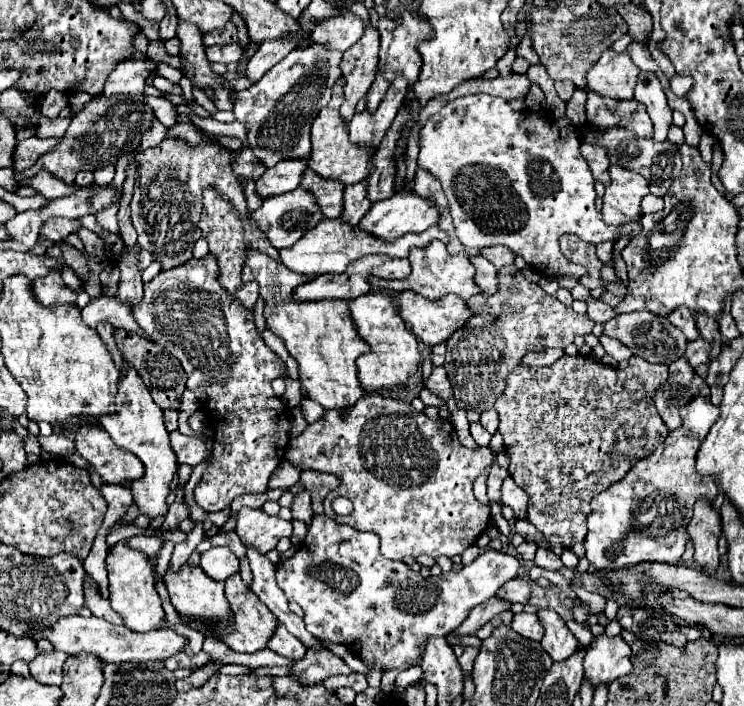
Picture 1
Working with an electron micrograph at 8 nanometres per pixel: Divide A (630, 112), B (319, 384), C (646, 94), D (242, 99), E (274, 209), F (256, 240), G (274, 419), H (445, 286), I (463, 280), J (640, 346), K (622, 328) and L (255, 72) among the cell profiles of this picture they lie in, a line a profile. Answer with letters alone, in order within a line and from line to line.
A
B
C
D
E
F
G
H I
J K
L

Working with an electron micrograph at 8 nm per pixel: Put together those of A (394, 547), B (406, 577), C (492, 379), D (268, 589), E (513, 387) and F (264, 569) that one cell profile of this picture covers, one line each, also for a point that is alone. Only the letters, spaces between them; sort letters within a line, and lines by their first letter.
A
B
C
D F
E

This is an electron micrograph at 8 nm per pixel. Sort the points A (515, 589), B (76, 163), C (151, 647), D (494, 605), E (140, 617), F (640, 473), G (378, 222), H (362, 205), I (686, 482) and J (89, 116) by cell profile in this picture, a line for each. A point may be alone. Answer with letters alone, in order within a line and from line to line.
A
B J
C
D
E
F I
G
H

